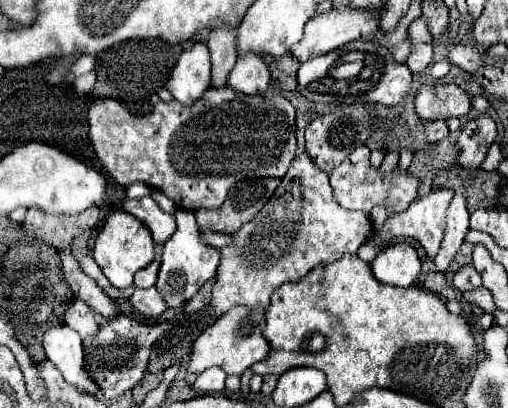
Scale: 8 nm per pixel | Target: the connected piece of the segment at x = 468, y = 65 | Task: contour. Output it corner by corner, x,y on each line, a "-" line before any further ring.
451,44
447,48
447,56
453,64
457,64
459,68
463,68
465,72
473,72
479,68
479,64
483,64
485,60
485,54
481,54
479,50
475,48
469,48
469,46
463,46
463,44

